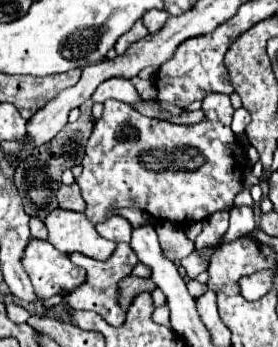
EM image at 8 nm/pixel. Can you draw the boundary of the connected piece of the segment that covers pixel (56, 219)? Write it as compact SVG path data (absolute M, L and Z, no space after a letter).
M55 209L47 215L45 225L49 229L49 243L61 253L81 253L91 259L107 261L113 249L117 249L117 243L99 237L85 213Z

